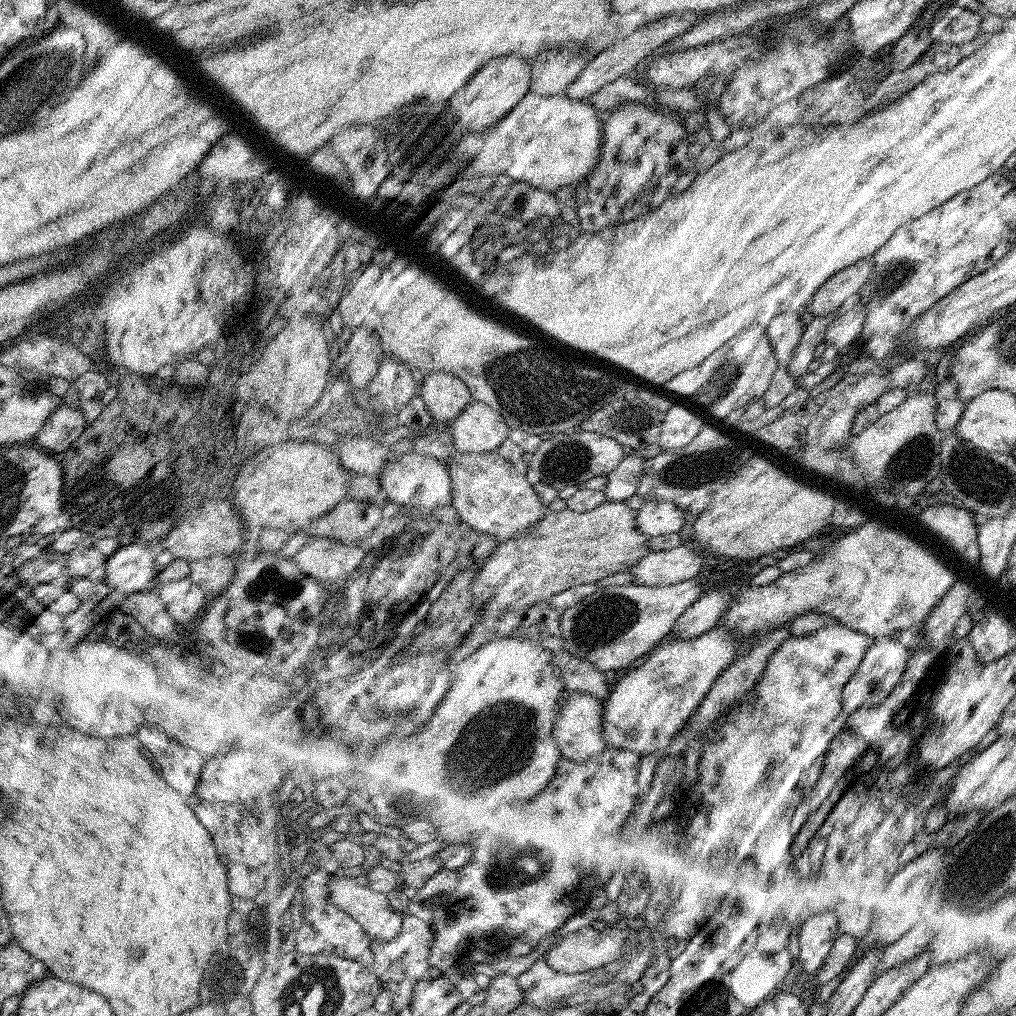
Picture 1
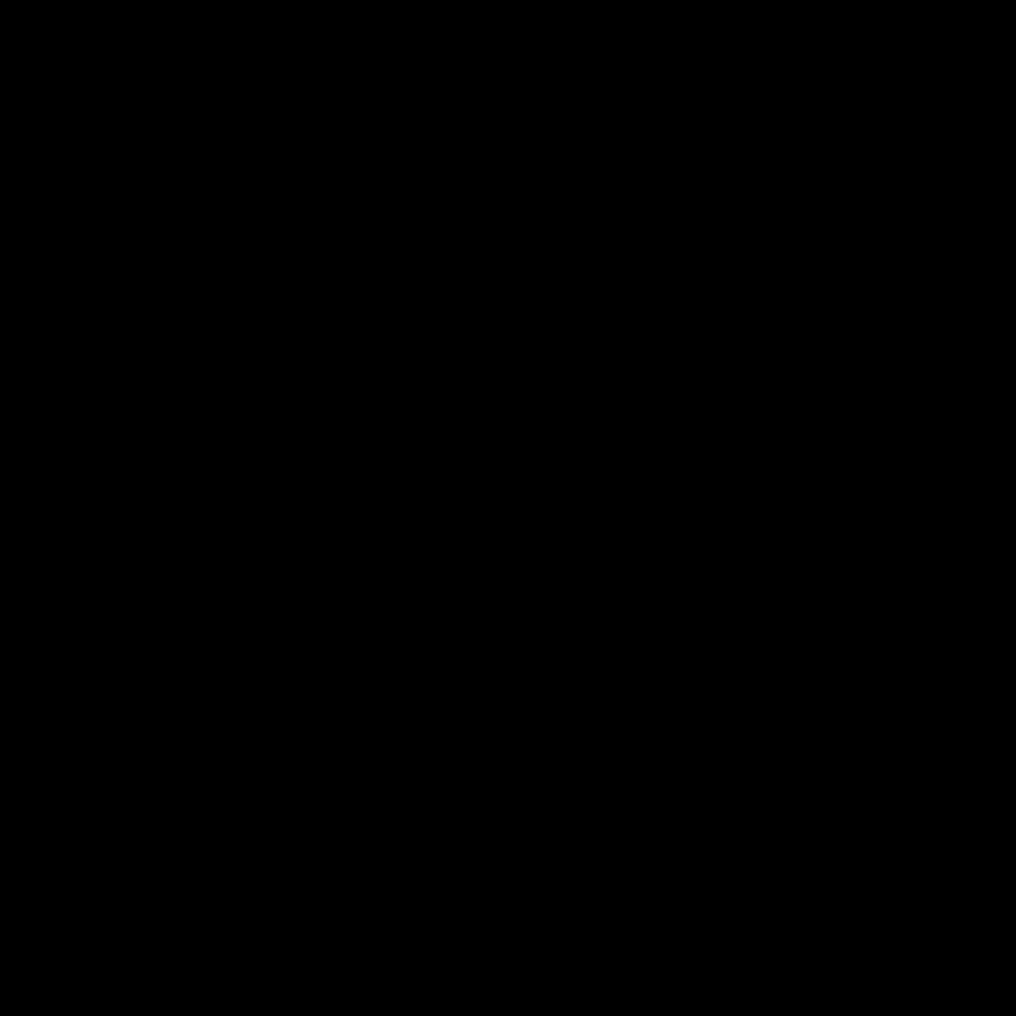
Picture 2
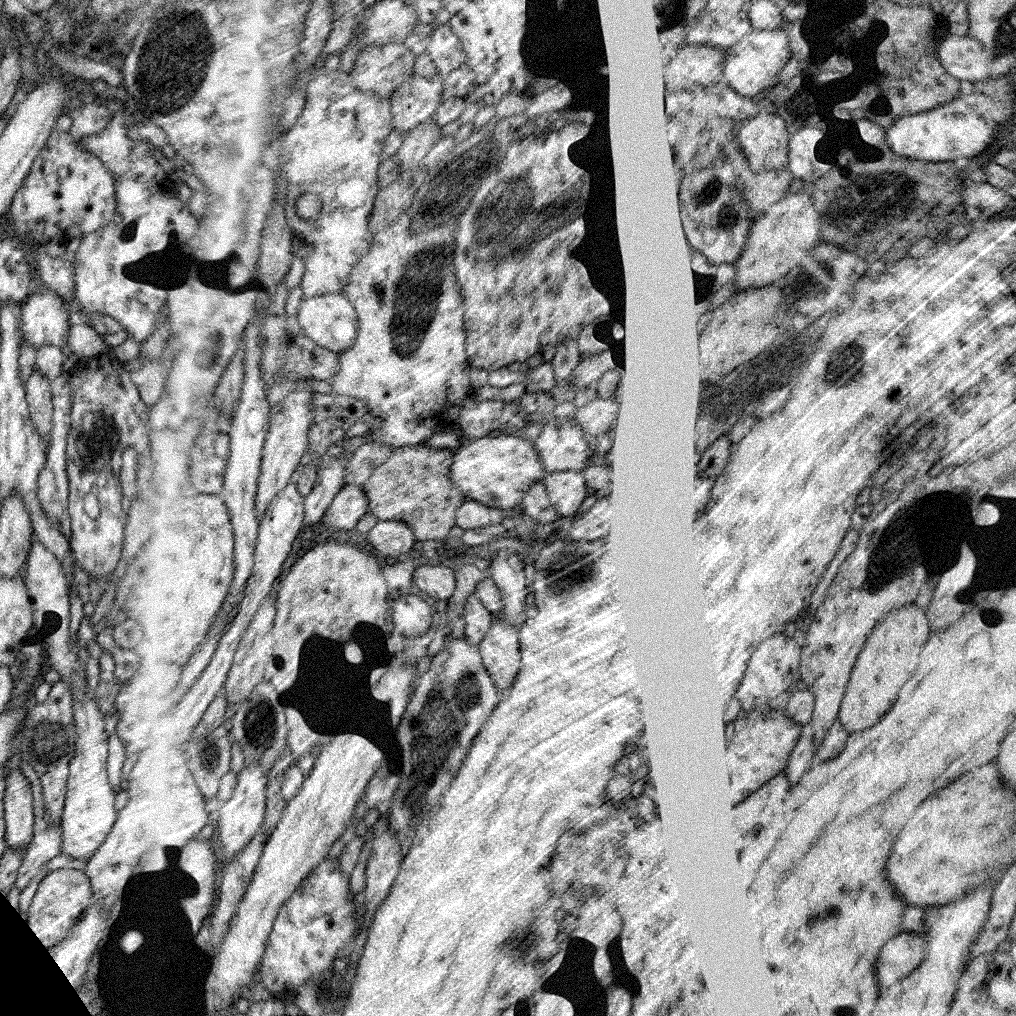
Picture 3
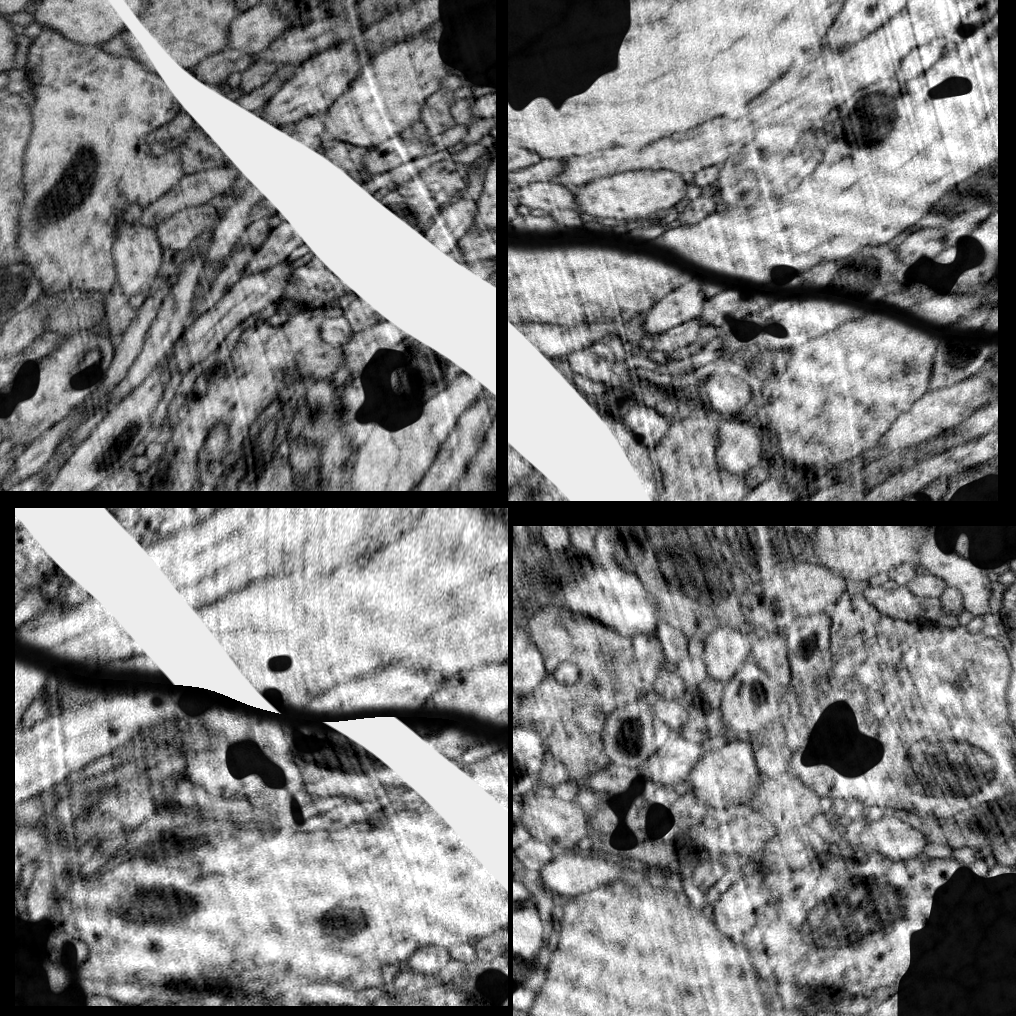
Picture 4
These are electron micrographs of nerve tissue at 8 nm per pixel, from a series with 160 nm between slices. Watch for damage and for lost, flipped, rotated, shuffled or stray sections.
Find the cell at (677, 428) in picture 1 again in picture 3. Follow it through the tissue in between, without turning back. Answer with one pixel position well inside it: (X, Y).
(435, 581)

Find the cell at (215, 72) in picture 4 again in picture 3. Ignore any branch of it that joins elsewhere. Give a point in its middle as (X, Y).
(369, 455)

